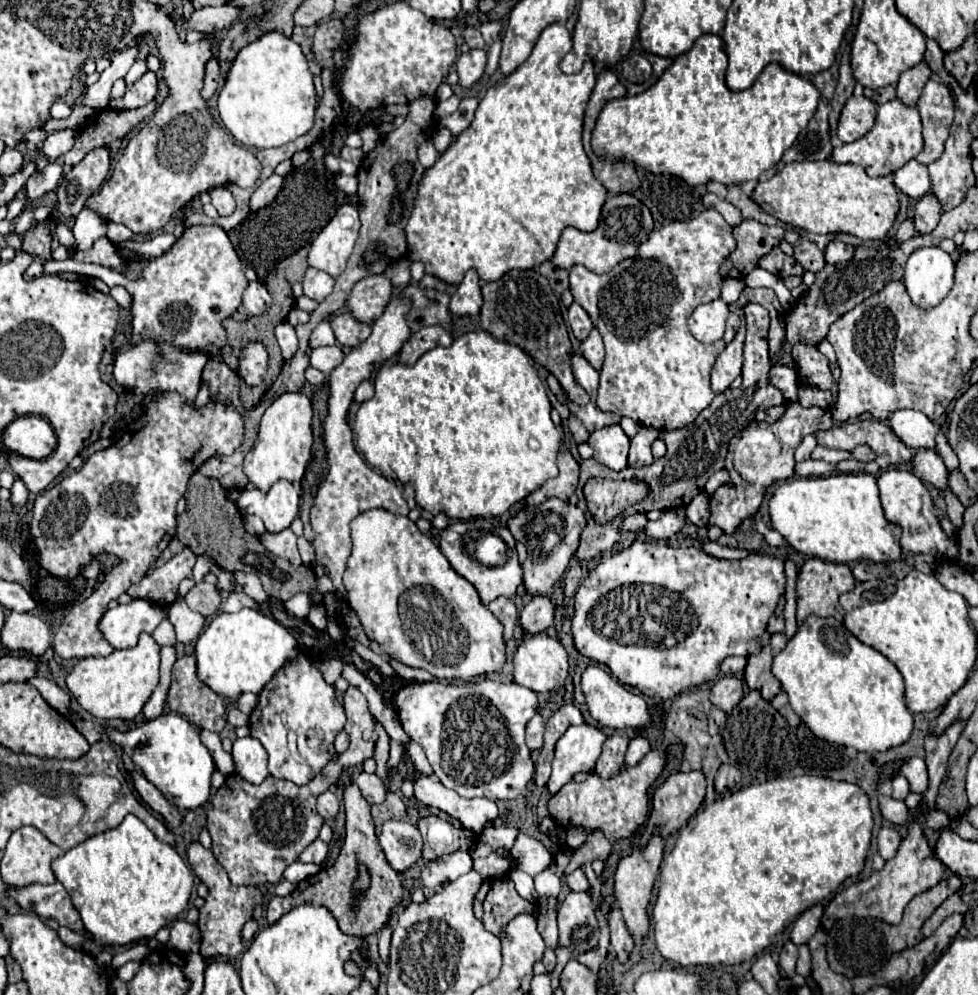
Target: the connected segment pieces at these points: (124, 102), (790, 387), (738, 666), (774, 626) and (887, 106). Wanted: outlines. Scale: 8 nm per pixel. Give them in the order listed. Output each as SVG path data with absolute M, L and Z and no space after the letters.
M153 72L143 74L135 84L127 86L127 92L121 100L111 100L109 106L117 110L129 110L129 108L139 108L149 104L157 96L157 78Z
M783 364L781 372L769 372L769 382L771 382L771 386L775 386L777 390L783 392L787 402L797 400L797 372L795 372L795 368Z
M727 656L721 664L721 674L735 674L735 672L741 672L747 664L747 658L743 656Z
M781 598L781 600L777 602L777 608L775 608L773 616L769 618L769 624L767 624L767 632L769 632L769 634L783 632L783 606L785 606L785 600Z
M891 100L879 106L875 126L859 140L851 144L843 144L833 148L831 160L839 164L859 164L865 168L869 176L887 176L893 174L897 168L901 168L905 162L915 158L923 150L923 138L921 138L921 120L919 112L911 106L905 106L899 100Z

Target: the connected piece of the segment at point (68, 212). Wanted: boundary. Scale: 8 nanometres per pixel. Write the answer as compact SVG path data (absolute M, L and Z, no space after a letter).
M93 148L77 166L73 166L59 182L59 216L77 216L85 208L85 200L99 190L109 172L109 148Z

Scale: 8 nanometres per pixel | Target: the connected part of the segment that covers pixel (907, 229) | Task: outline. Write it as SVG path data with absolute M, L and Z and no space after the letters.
M905 220L905 222L901 222L901 226L899 226L897 234L895 234L895 240L901 244L901 242L905 242L905 240L913 238L915 234L917 234L917 232L915 232L915 228L913 228L911 220Z

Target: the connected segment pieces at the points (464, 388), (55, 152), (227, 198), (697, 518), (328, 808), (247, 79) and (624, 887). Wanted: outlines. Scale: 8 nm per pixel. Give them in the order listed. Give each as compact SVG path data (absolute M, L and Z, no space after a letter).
M477 330L463 334L461 338L453 340L447 348L433 348L425 352L413 366L401 366L397 362L383 364L375 376L375 396L361 404L355 416L355 432L357 432L357 448L363 452L367 464L379 470L385 478L401 480L403 484L411 484L415 488L417 504L431 514L447 514L451 520L467 520L467 518L493 518L505 514L513 504L527 498L531 492L541 488L547 480L557 476L557 452L561 444L562 433L551 420L551 402L547 398L547 390L537 376L537 370L531 358L515 344L507 344L495 340L489 332Z
M57 130L57 132L51 132L47 138L45 138L45 142L43 142L43 146L41 146L41 152L49 158L49 162L55 162L55 160L59 160L65 152L69 152L71 150L71 146L75 144L75 130Z
M213 188L211 192L211 204L217 208L217 212L221 216L229 216L235 210L235 200L231 196L231 192L227 192L227 188Z
M705 492L691 500L691 504L687 506L687 516L689 516L689 520L695 526L707 526L707 520L709 520L709 498L707 498Z
M325 790L317 798L317 810L325 820L333 820L339 812L339 798L331 790Z
M281 30L263 32L257 40L239 50L217 98L223 126L237 142L257 150L287 144L309 132L315 108L317 96L307 58L301 52L301 46Z
M653 834L647 848L635 850L633 854L621 858L621 862L617 866L617 872L615 872L615 898L617 898L617 904L623 912L627 930L633 938L647 938L647 934L649 934L647 906L649 906L649 900L651 900L655 878L659 874L659 864L661 864L661 858L663 858L663 846L665 846L665 840L659 838L657 834Z

